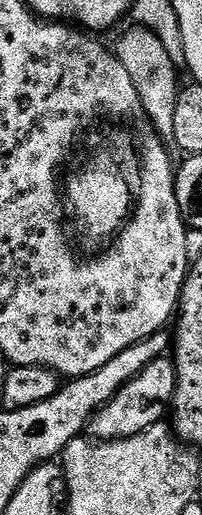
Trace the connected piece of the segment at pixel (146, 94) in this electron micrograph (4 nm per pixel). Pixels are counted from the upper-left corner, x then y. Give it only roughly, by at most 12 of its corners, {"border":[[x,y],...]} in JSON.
{"border":[[134,25],[113,51],[171,160],[181,83],[161,38]]}

